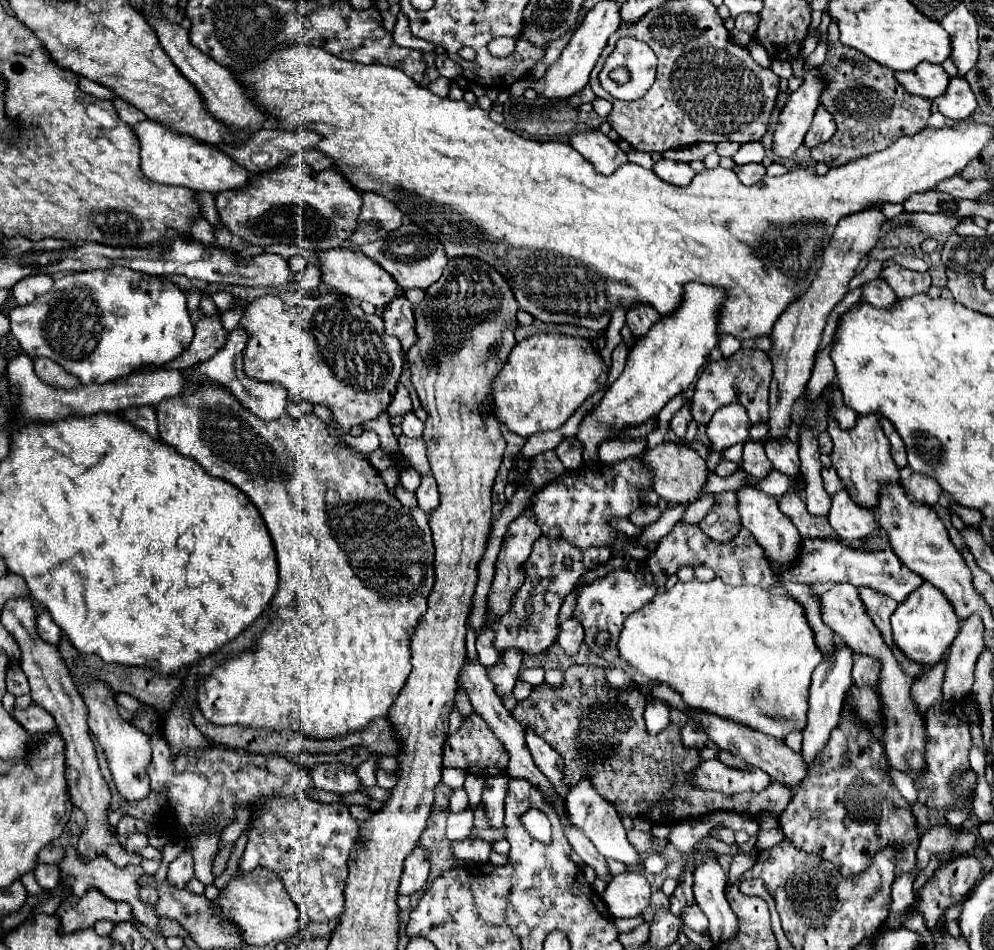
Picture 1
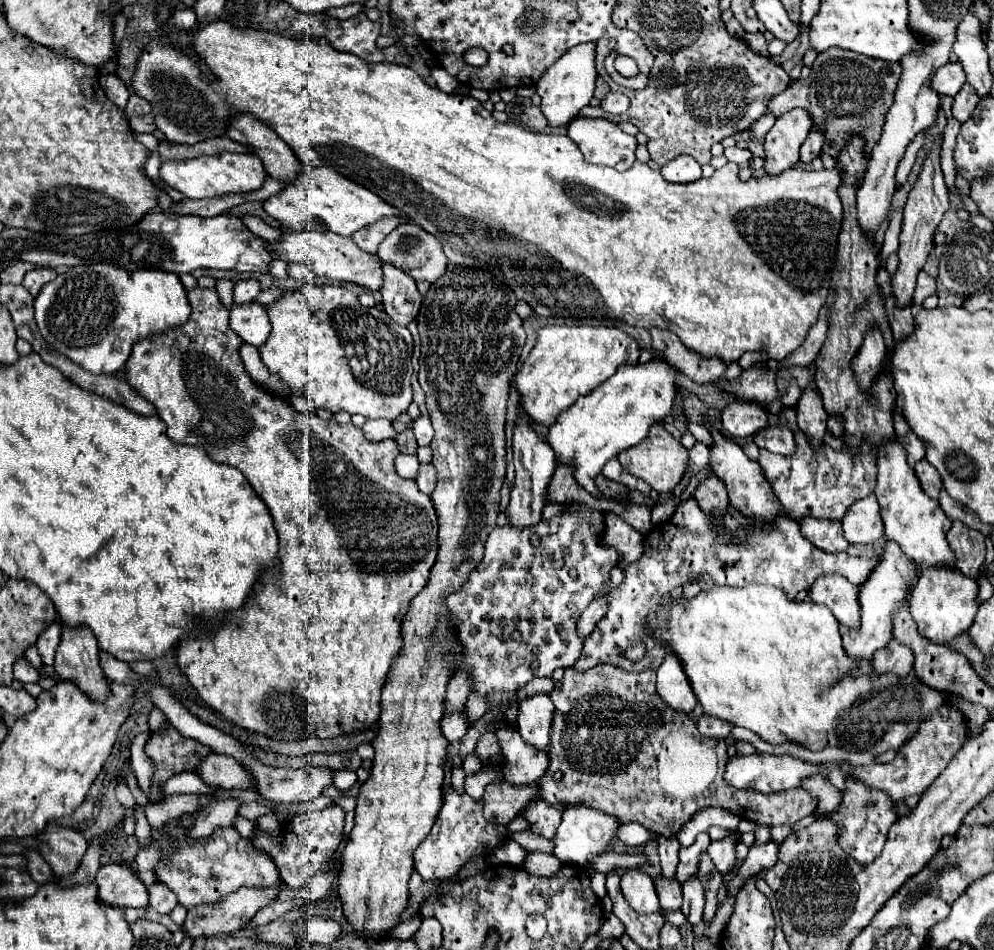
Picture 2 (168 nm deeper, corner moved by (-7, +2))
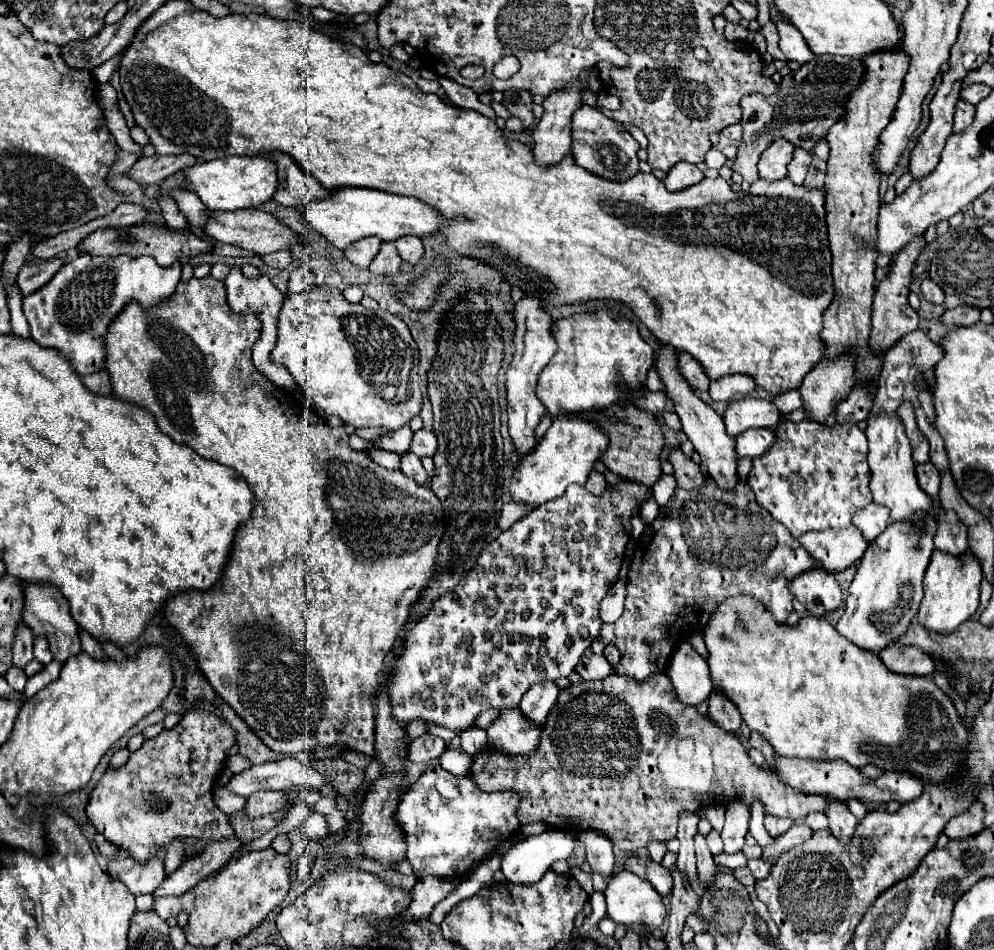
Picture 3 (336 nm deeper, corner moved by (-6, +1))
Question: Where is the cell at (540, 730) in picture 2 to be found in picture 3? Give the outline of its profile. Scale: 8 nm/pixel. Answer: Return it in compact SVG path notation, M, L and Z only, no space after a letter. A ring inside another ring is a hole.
M554 682L534 684L530 692L526 692L526 696L522 698L520 710L532 724L544 726L550 708L556 704L556 698L558 698L558 686Z

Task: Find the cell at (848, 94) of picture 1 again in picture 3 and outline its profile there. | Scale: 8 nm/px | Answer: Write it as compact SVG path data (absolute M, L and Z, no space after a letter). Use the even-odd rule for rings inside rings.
M816 56L814 60L806 62L800 70L788 74L782 78L782 86L776 94L772 96L762 96L762 94L746 94L742 98L742 128L744 128L744 138L740 142L738 148L738 156L736 162L732 164L734 172L738 172L746 182L754 182L758 180L758 160L760 154L776 140L776 136L782 136L790 142L794 142L794 146L798 148L806 148L806 150L814 150L816 144L820 140L826 138L828 130L846 114L846 102L850 100L852 90L864 80L866 74L866 66L860 58L846 58L846 56Z

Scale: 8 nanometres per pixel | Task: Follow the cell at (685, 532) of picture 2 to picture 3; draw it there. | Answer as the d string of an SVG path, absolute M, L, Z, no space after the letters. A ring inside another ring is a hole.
M712 480L708 482L706 488L694 490L694 492L686 492L686 490L682 490L682 488L676 488L676 492L674 492L674 496L670 498L670 502L662 508L662 512L656 516L656 520L654 520L652 524L648 524L648 526L652 526L652 528L646 528L644 534L640 536L640 540L636 542L634 558L642 558L642 560L628 572L624 614L622 614L620 620L616 620L614 624L602 624L600 636L594 640L594 644L590 646L590 650L586 652L586 656L582 656L580 662L576 664L576 672L582 676L582 680L600 680L600 678L606 678L610 672L618 672L618 674L626 674L626 676L632 676L632 678L636 678L636 680L642 682L642 680L648 678L652 672L666 670L670 652L672 652L682 640L686 640L686 630L682 628L682 624L688 622L688 624L692 624L692 630L702 630L702 626L706 624L706 620L710 618L710 614L714 612L714 608L716 608L722 600L732 598L732 596L736 596L736 594L752 594L752 596L756 596L756 598L774 614L774 618L776 618L778 622L784 622L784 620L790 616L790 612L792 612L793 596L792 592L790 592L790 588L788 588L790 580L794 580L796 576L808 572L810 568L822 568L822 564L818 564L818 560L814 560L814 558L806 552L806 548L802 548L802 544L800 544L794 536L790 536L790 532L788 532L780 522L776 522L764 508L758 506L758 502L756 502L756 498L754 498L754 492L750 492L750 486L748 486L744 480L740 480L740 484L736 486L736 490L732 490L732 492L726 492L726 490L718 488ZM608 644L614 644L614 646L620 650L620 654L622 654L622 658L620 658L620 662L618 662L616 668L612 668L612 666L608 664L608 660L604 658L604 648L606 648Z

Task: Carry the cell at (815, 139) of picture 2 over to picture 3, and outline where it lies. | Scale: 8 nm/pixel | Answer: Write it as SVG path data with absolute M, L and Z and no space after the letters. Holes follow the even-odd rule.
M796 148L794 158L792 158L792 162L788 164L788 178L790 178L794 184L802 184L804 178L806 178L806 172L808 172L810 162L812 162L810 152L804 150L804 148Z

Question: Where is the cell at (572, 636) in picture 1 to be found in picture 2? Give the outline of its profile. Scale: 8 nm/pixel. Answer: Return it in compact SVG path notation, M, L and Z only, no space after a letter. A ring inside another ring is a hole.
M599 595L599 597L595 597L595 599L589 603L589 607L583 611L583 615L581 615L581 619L579 619L579 635L581 635L581 637L589 635L589 633L595 629L595 625L603 619L605 613L607 613L607 597L605 597L605 595Z

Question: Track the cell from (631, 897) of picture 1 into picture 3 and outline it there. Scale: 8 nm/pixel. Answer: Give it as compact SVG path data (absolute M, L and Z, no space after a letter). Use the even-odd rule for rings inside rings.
M622 870L620 874L612 876L604 892L608 916L616 924L630 926L638 922L650 928L660 928L668 918L664 900L654 890L654 886L628 870Z

